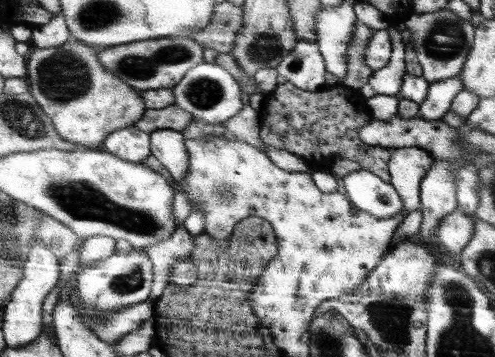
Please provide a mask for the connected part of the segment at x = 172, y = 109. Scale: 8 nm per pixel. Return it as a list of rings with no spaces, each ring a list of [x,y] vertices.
[[[173,104],[169,105],[168,108],[146,111],[144,116],[134,126],[150,134],[160,129],[174,129],[182,132],[187,129],[194,119],[192,113]]]

